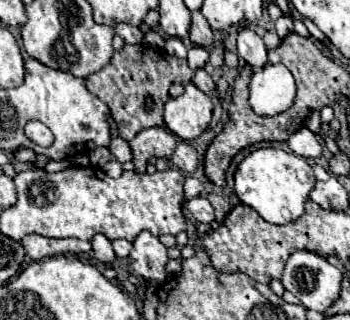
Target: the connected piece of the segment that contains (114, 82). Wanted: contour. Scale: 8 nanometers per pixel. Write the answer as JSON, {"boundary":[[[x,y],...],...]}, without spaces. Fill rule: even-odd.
{"boundary":[[[139,43],[125,45],[121,51],[115,51],[109,65],[85,77],[85,85],[93,95],[109,105],[111,115],[117,117],[119,135],[131,141],[143,129],[163,125],[163,105],[170,98],[169,87],[177,81],[189,83],[191,79],[193,71],[189,69],[185,59],[167,55],[161,49]]]}

